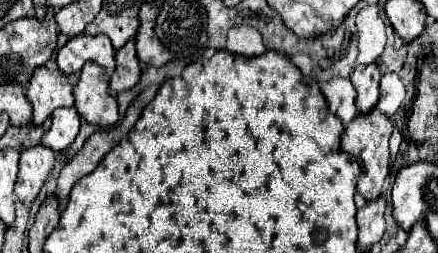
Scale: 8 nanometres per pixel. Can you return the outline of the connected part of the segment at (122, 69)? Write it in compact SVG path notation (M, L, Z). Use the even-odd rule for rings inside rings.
M128 41L116 51L116 71L110 77L110 89L114 93L134 87L140 79L140 63L136 57L136 43Z

